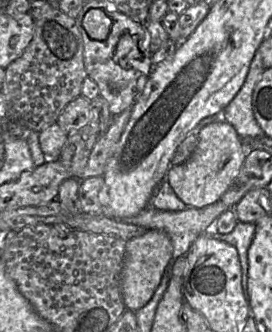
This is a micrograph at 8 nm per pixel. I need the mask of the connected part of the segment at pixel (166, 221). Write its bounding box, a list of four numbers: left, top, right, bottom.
[122,201,229,282]

